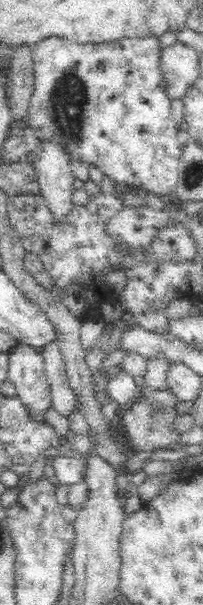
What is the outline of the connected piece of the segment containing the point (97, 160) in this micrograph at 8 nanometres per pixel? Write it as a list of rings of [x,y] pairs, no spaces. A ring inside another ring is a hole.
[[[125,36],[113,41],[99,41],[99,43],[77,44],[63,38],[47,38],[39,42],[31,49],[31,57],[34,65],[34,92],[29,106],[28,121],[25,129],[33,134],[38,146],[53,142],[61,146],[61,150],[68,155],[70,161],[83,164],[83,167],[97,166],[103,172],[107,182],[115,181],[117,184],[126,184],[135,188],[141,188],[157,196],[173,194],[178,179],[178,164],[180,155],[184,150],[184,144],[177,140],[179,131],[177,123],[171,114],[171,98],[168,94],[168,82],[164,76],[164,44],[161,36]]]

